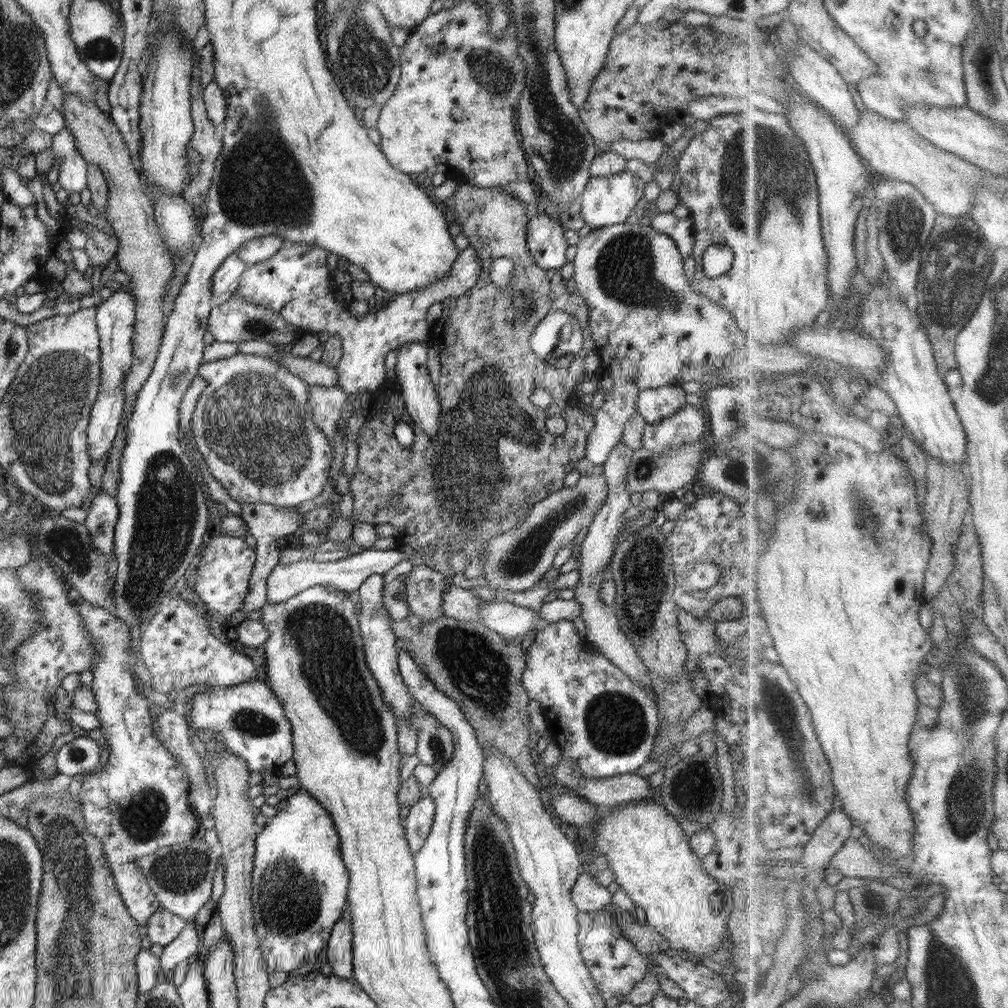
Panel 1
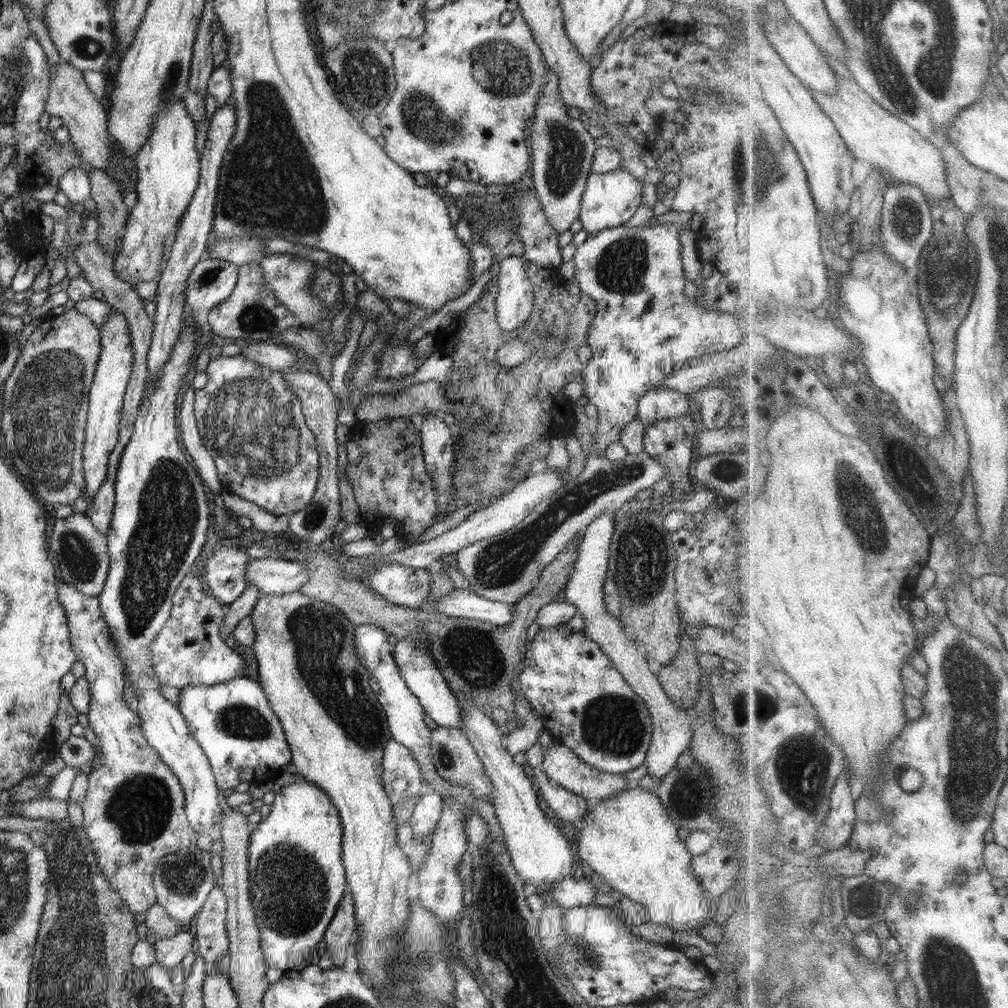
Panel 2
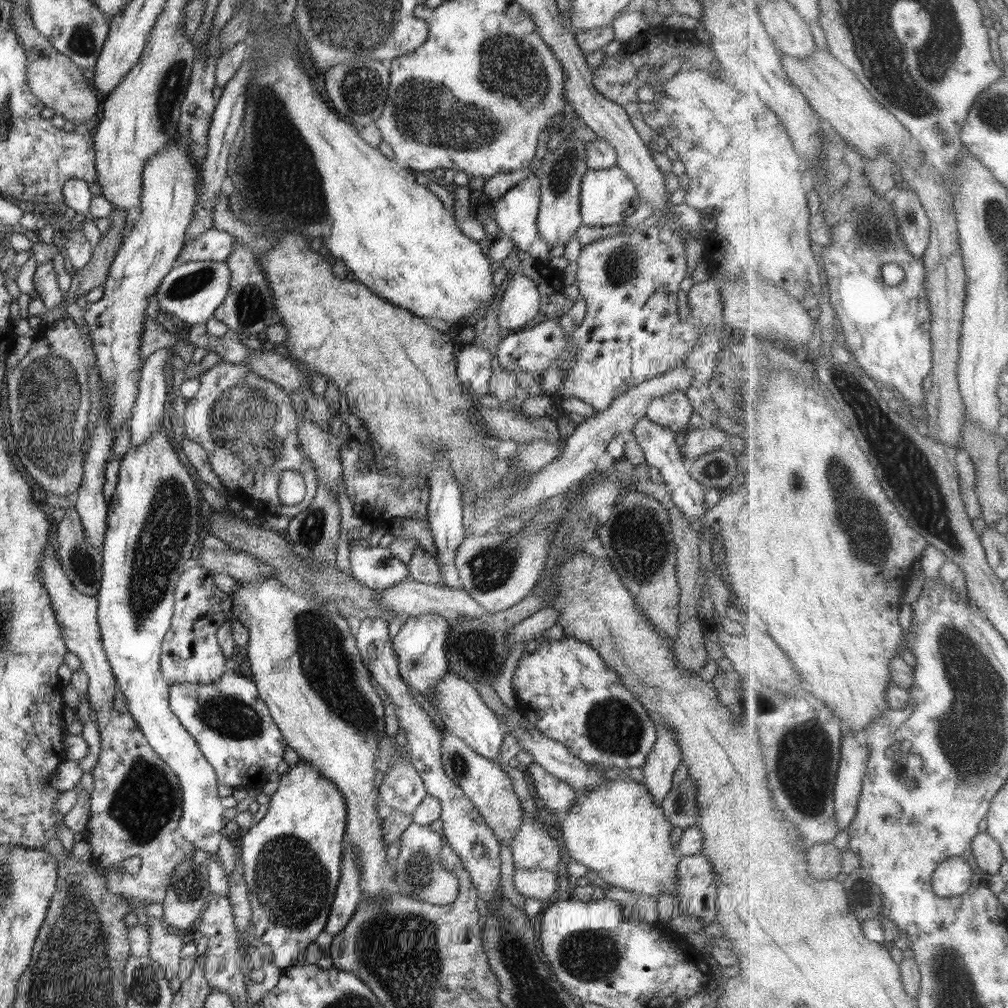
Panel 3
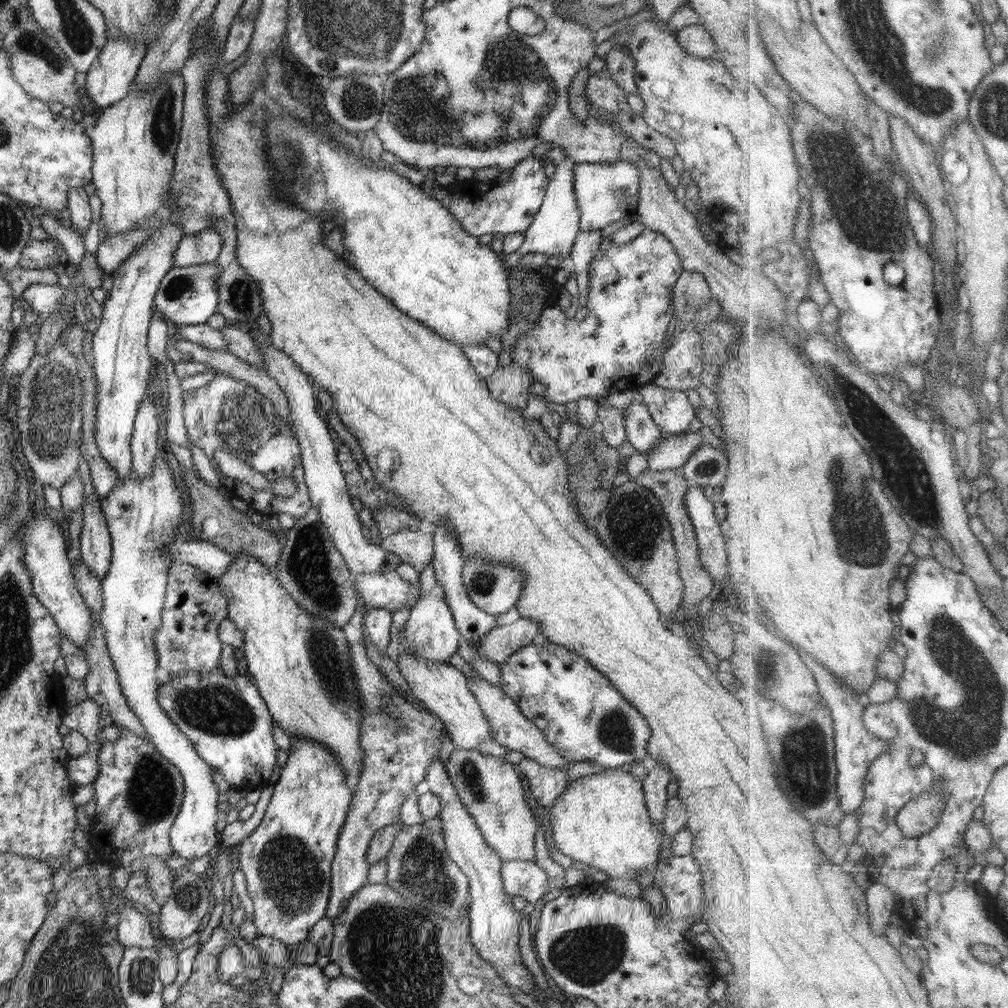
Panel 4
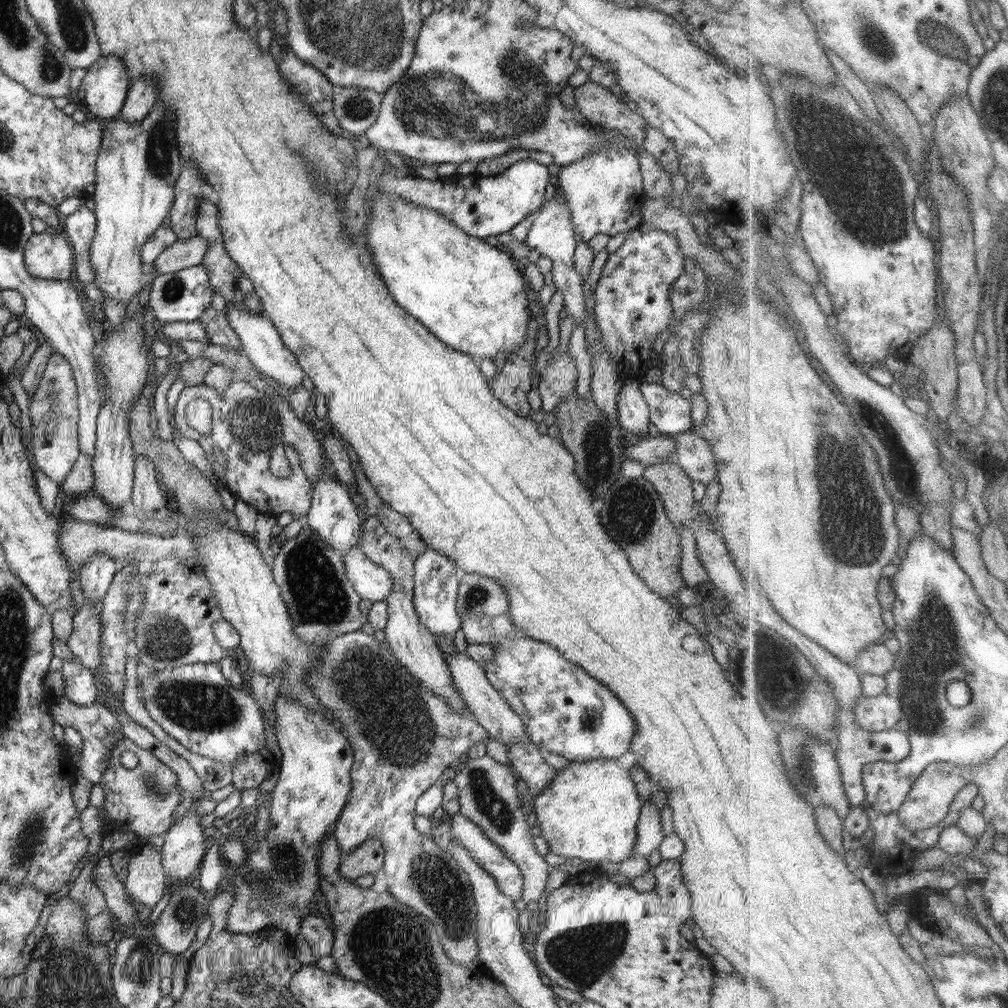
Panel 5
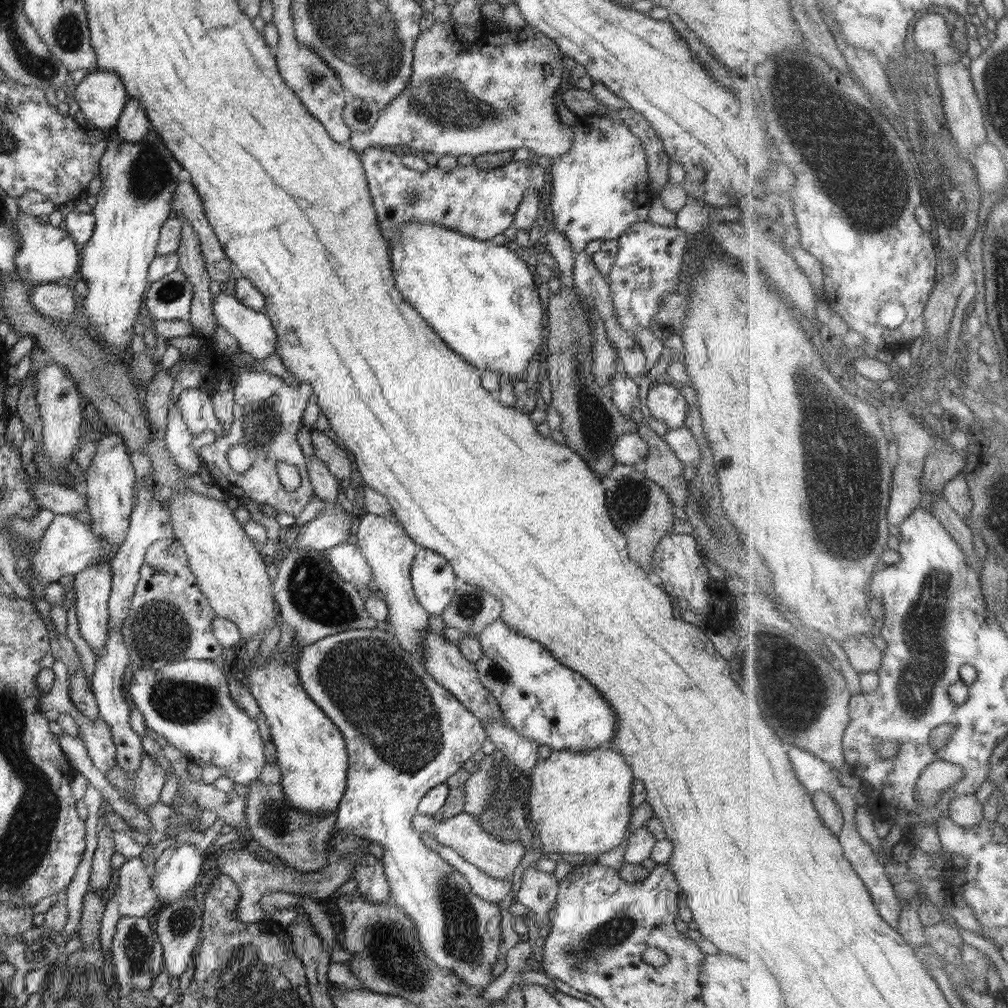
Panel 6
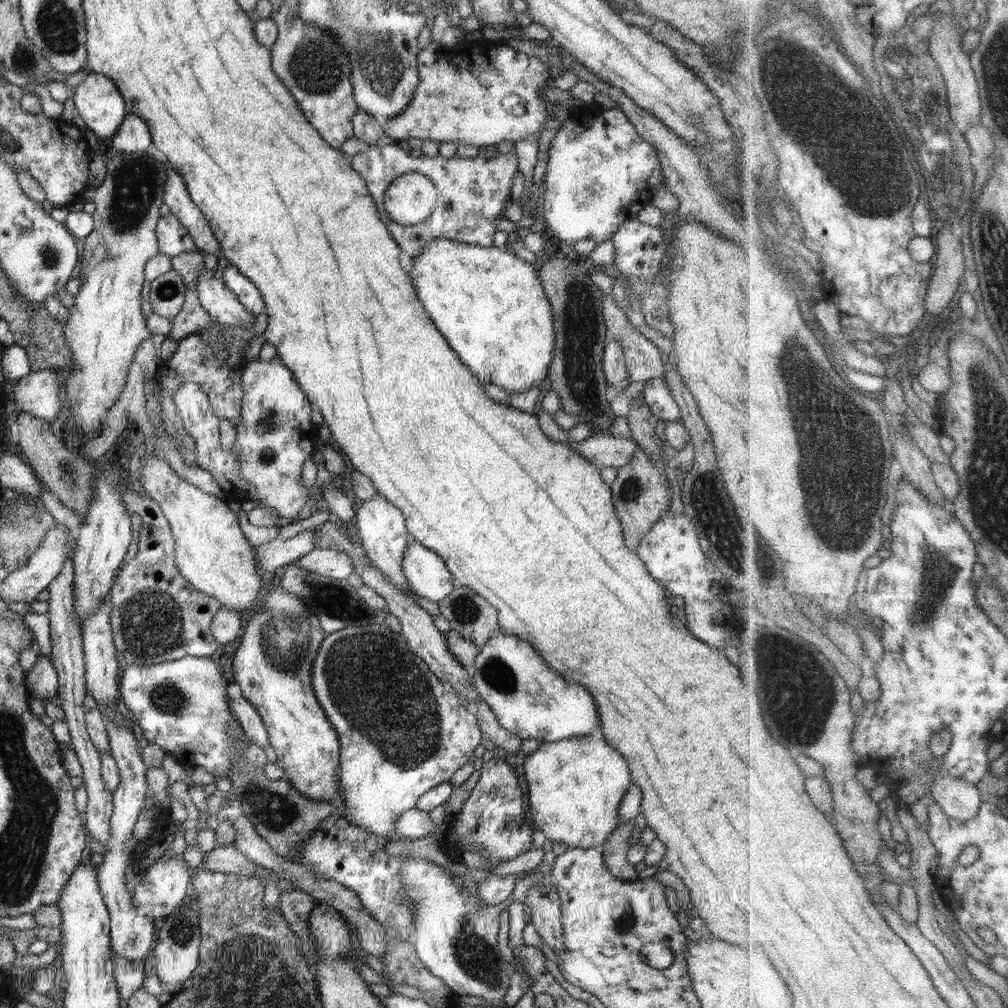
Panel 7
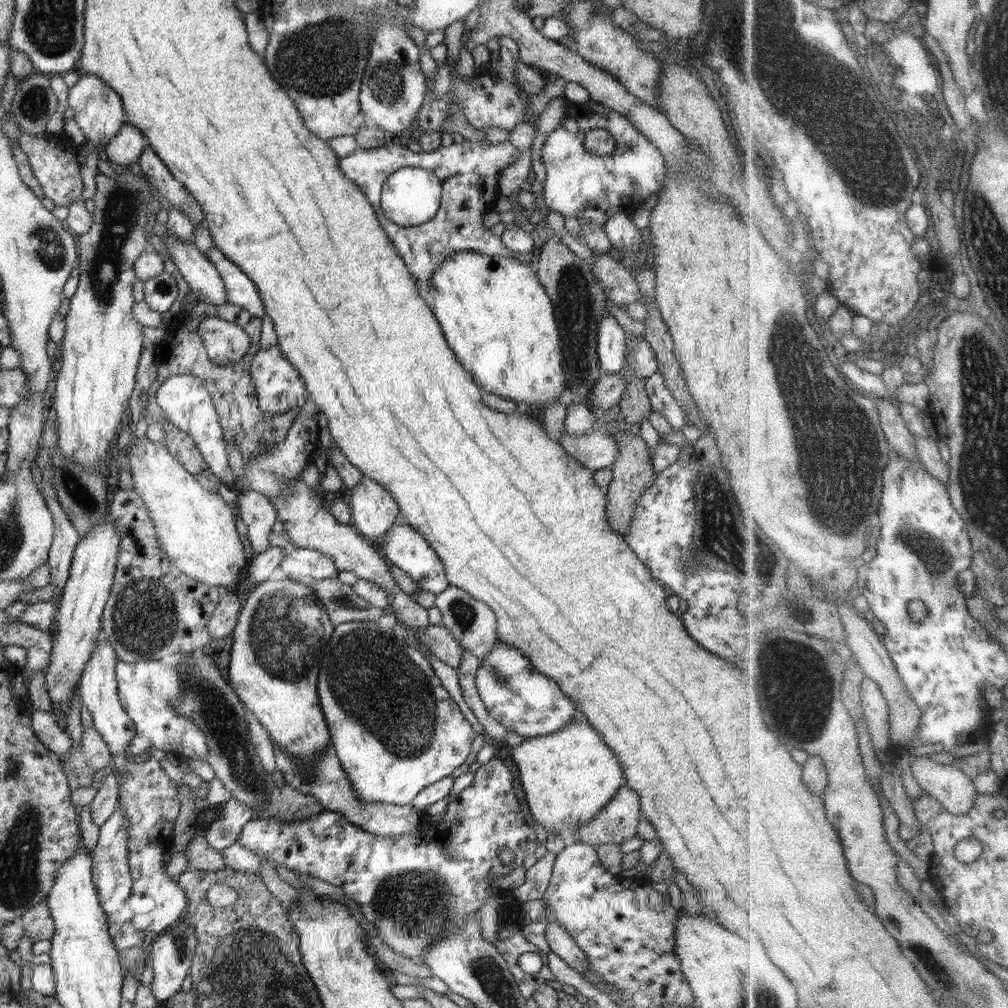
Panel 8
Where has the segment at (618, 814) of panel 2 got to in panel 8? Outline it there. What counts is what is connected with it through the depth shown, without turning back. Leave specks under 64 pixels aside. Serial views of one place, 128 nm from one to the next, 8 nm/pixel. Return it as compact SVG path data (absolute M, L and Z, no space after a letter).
M575 719L558 733L526 738L517 748L512 748L511 753L520 772L519 780L526 792L530 814L552 835L593 822L623 788L625 777L618 757L588 722Z

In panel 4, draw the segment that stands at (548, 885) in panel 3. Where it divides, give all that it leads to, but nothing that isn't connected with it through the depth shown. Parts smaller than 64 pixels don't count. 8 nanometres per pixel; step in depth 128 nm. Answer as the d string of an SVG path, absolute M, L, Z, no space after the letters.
M514 859L503 861L500 866L504 891L508 895L520 896L534 904L548 891L548 873L534 861Z

